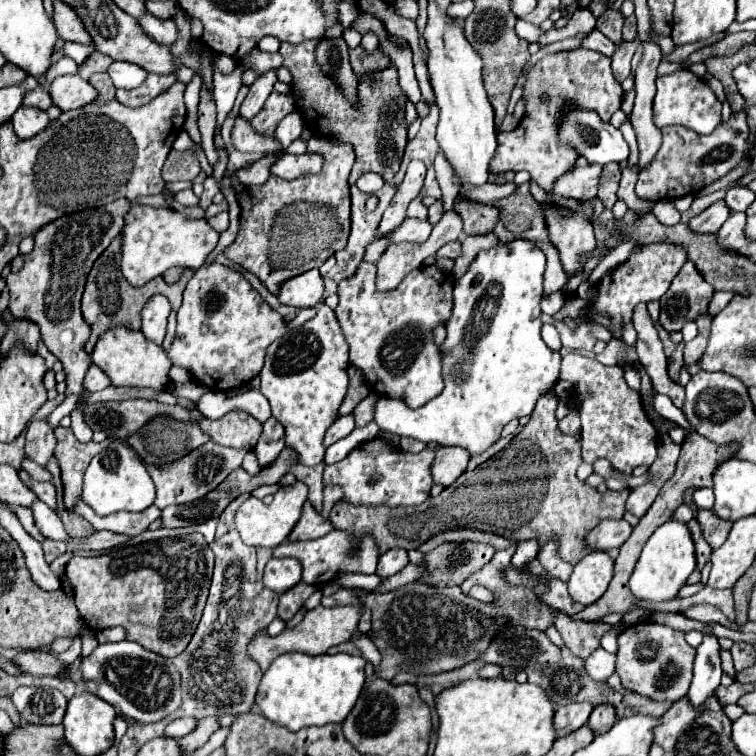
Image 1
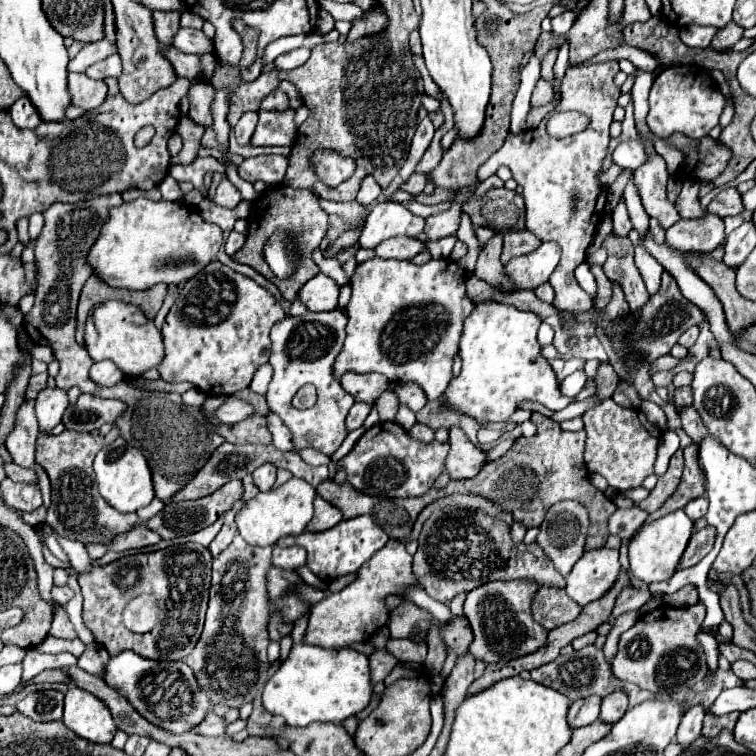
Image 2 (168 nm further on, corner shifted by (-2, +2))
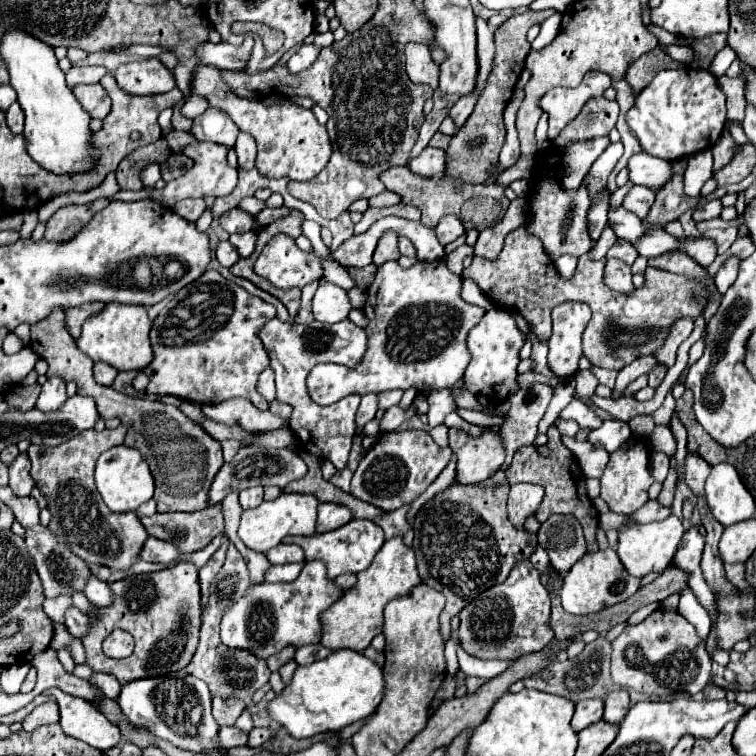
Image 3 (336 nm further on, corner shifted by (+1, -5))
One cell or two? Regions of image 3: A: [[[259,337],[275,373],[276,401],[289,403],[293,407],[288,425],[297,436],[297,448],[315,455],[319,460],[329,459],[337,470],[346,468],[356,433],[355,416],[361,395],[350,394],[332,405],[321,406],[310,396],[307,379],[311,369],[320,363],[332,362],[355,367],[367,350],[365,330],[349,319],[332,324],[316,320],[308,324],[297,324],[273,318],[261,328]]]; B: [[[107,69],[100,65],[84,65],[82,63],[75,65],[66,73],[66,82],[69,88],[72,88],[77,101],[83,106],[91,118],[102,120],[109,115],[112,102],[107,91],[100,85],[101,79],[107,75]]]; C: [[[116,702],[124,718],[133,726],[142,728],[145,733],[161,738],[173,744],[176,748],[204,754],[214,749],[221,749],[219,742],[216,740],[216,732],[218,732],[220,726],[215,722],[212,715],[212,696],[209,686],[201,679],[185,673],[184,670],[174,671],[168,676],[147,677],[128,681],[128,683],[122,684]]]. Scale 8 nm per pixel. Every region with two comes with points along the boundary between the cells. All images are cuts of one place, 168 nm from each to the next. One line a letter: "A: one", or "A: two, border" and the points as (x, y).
A: one
B: two, border (99, 83), (80, 83), (72, 88)
C: one

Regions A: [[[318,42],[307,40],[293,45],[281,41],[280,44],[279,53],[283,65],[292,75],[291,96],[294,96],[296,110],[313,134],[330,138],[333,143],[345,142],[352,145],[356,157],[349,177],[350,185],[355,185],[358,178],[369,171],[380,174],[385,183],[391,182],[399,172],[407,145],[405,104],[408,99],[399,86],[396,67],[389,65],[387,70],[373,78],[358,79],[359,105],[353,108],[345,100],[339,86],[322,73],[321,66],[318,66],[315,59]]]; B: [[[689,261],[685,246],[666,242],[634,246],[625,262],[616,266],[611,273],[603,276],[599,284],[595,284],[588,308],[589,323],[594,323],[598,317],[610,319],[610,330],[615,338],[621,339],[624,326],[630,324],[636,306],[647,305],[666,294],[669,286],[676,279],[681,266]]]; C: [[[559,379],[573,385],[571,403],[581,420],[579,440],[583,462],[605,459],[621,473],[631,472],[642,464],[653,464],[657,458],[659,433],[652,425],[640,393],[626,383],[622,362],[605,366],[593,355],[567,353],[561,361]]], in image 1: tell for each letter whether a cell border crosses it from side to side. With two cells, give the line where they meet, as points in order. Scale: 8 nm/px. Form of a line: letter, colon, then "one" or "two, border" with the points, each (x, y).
A: one
B: one
C: one

